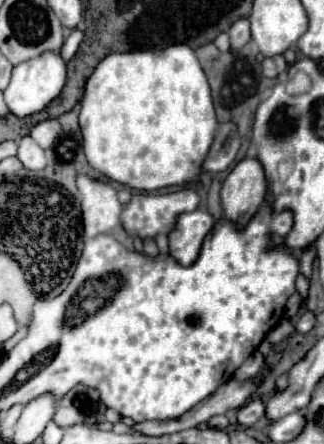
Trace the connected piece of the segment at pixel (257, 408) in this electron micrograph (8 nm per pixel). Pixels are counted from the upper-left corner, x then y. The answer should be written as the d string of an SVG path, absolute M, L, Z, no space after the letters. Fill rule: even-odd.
M254 398L254 400L250 400L246 406L242 406L242 408L238 410L238 424L250 428L250 426L254 426L262 416L264 416L264 404L262 404L260 398Z

